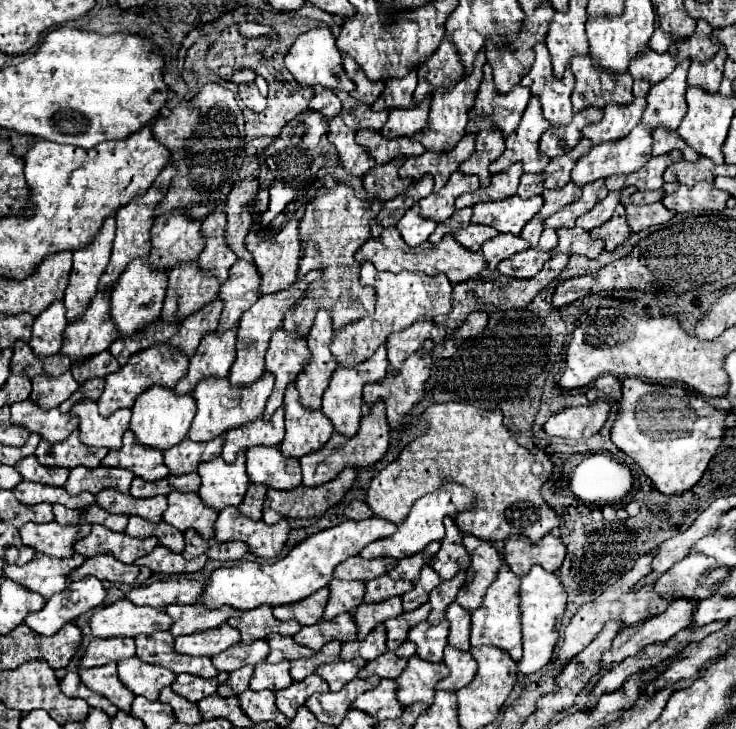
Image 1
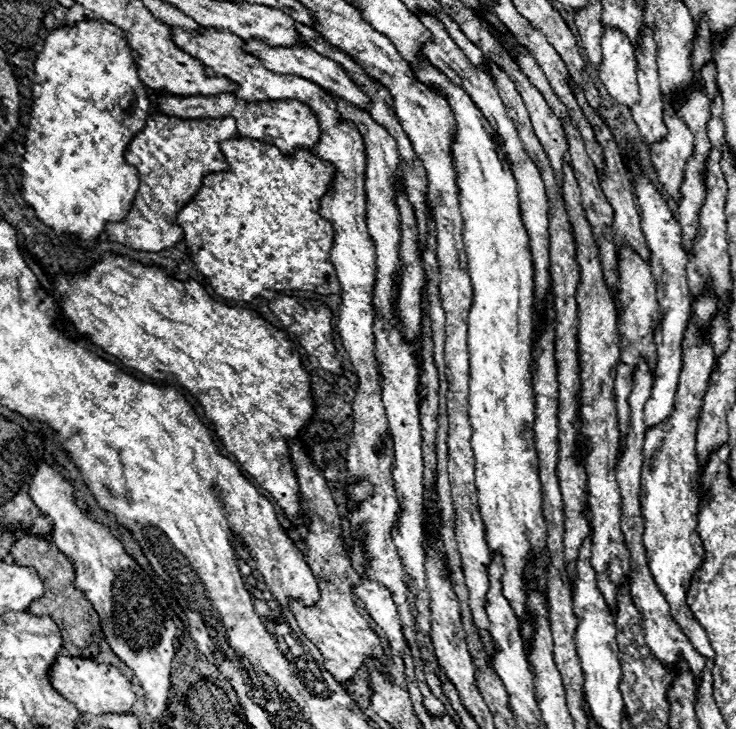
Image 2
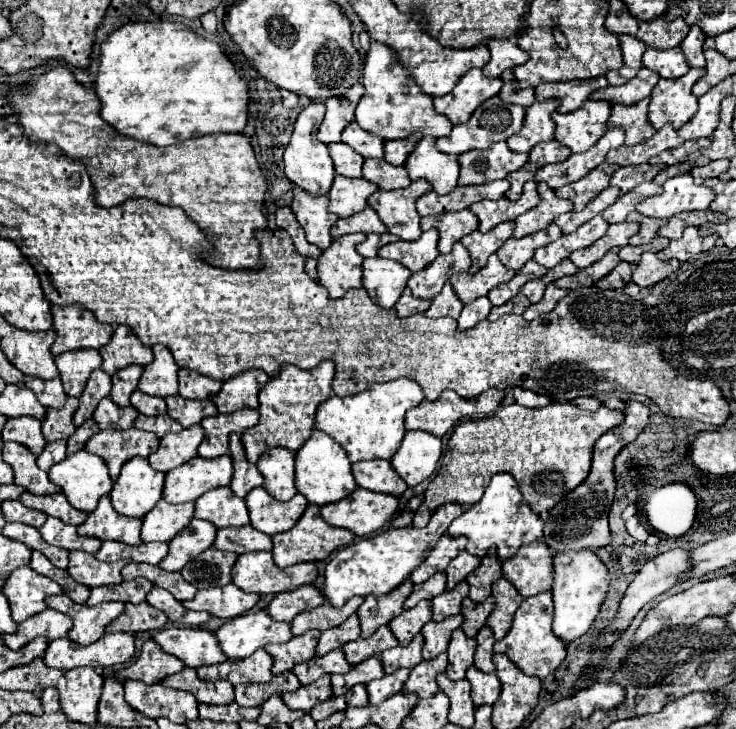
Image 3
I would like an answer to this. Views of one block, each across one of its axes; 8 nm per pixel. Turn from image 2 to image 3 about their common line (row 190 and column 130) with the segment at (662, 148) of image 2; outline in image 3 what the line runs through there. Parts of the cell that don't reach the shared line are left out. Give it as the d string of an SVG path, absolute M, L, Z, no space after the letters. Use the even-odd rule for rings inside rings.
M146 640L140 650L138 660L132 666L128 666L126 670L118 672L116 678L156 684L156 682L162 682L166 676L180 672L182 668L184 668L184 664L180 660L176 660L176 656L170 656L164 650L160 650L160 646L154 640Z

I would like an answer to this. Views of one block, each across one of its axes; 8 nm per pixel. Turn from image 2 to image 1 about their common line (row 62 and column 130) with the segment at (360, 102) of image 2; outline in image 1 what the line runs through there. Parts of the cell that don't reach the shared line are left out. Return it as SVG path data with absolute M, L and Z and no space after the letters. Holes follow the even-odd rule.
M146 258L132 260L124 274L120 276L118 284L112 290L112 304L110 304L110 316L116 324L118 338L132 336L134 332L144 330L148 324L156 322L160 316L160 308L164 302L166 292L166 272L164 270L150 270Z

